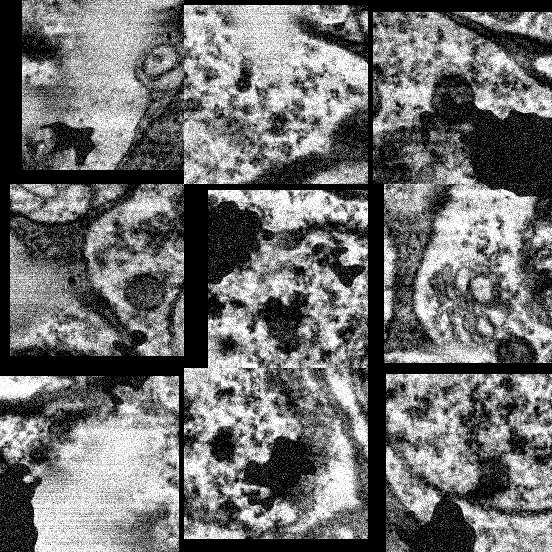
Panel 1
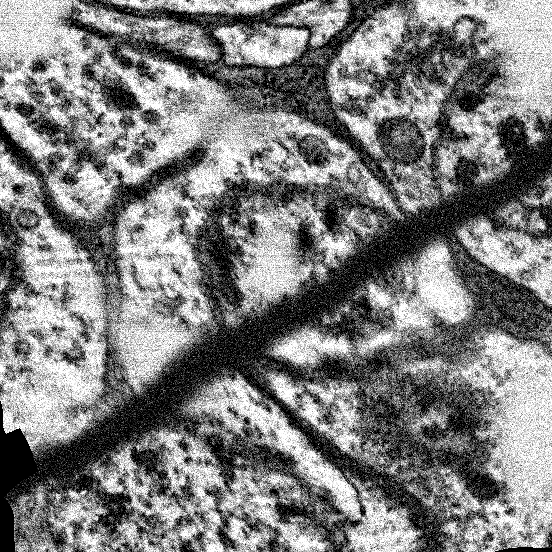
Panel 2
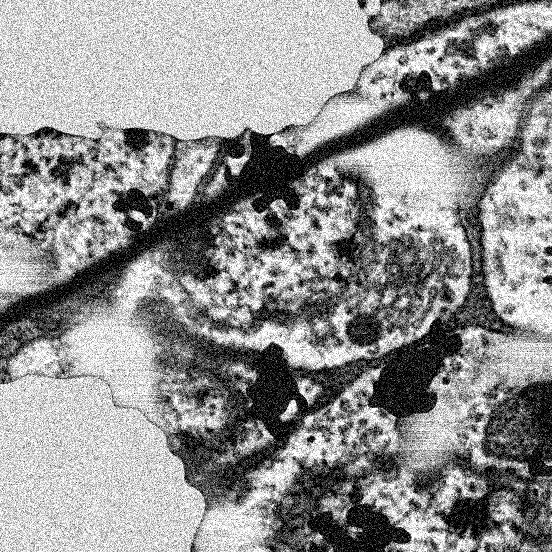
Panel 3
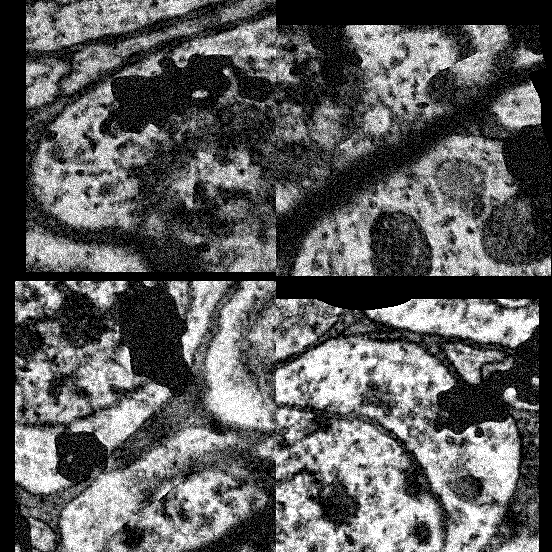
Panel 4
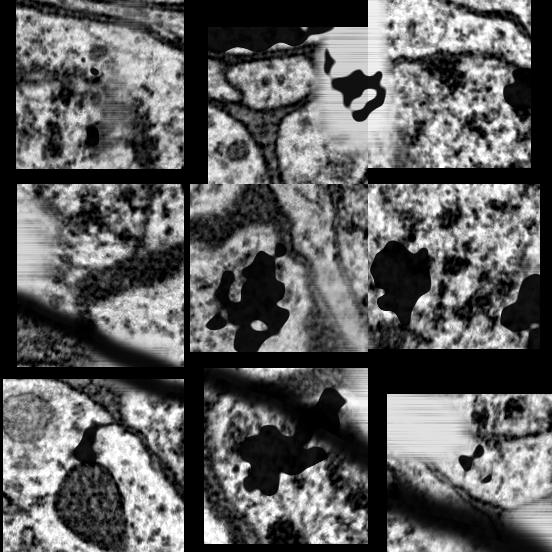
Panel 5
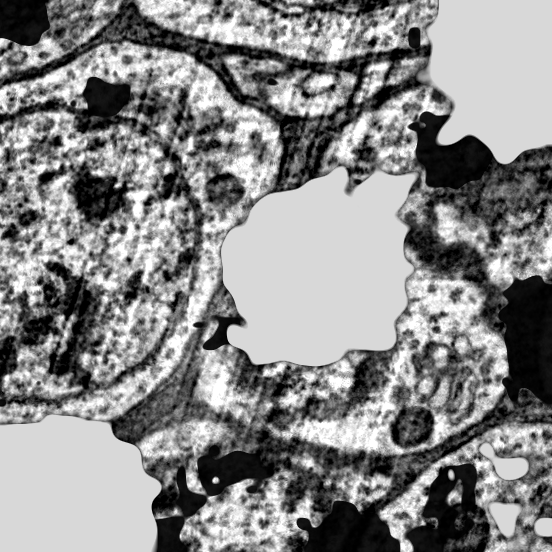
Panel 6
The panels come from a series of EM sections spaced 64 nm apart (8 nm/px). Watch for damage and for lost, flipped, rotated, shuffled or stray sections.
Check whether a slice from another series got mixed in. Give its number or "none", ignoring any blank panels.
none

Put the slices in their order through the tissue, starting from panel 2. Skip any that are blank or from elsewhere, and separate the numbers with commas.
2, 3, 1, 6, 4, 5

